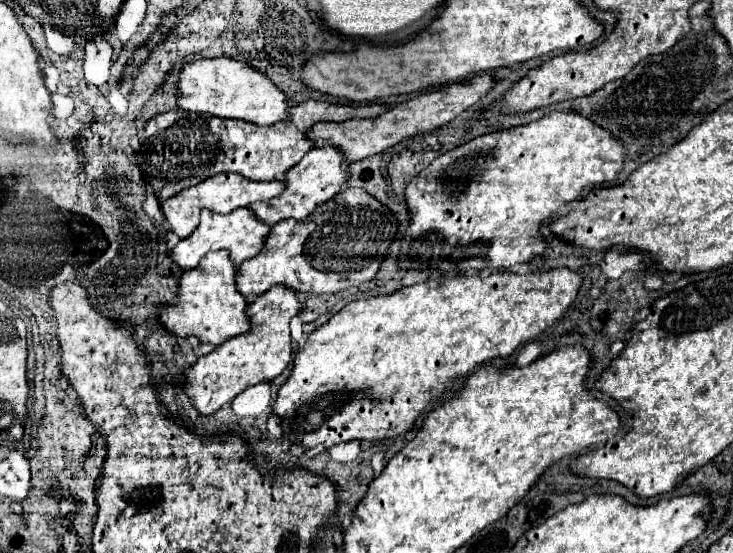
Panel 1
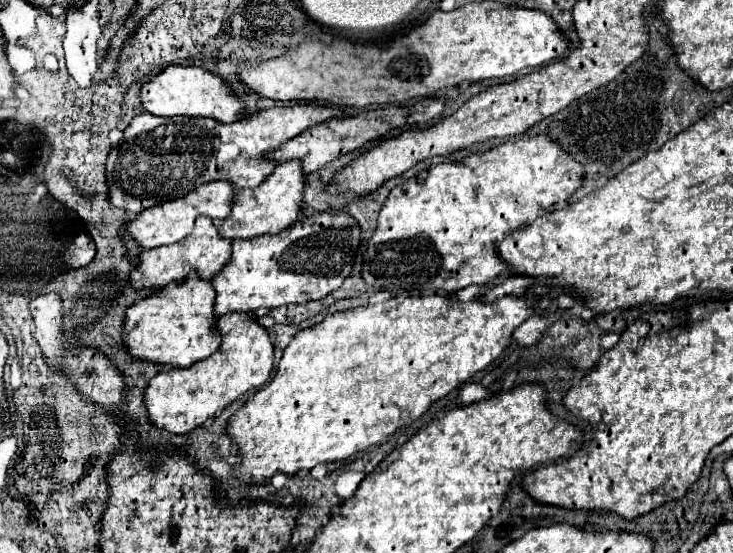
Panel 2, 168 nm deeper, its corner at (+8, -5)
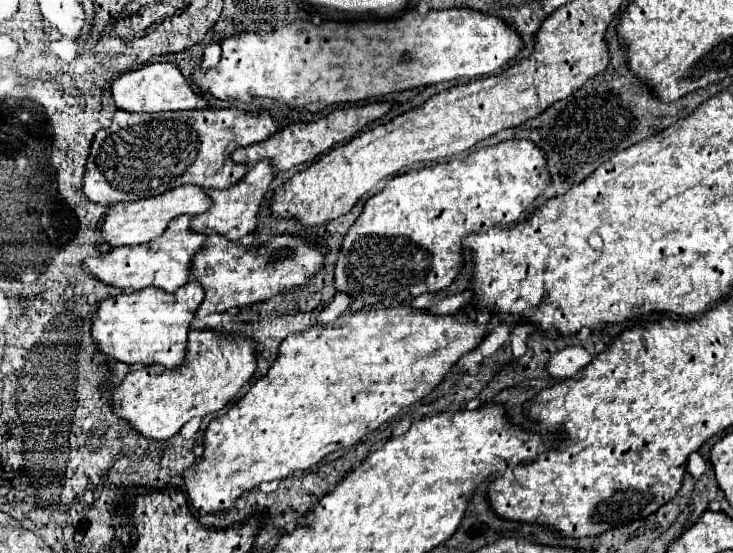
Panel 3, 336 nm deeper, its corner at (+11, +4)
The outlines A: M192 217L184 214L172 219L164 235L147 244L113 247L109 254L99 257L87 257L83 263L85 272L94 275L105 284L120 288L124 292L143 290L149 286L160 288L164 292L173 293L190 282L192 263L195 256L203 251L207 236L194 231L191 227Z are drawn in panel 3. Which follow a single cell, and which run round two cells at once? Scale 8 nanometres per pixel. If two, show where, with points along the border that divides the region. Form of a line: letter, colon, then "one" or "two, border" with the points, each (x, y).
A: one

